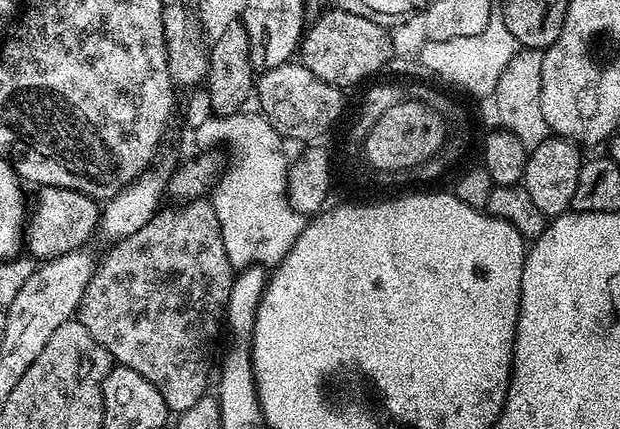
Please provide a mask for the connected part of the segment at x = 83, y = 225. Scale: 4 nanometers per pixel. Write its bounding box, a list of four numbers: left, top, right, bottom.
[24,186,100,260]

